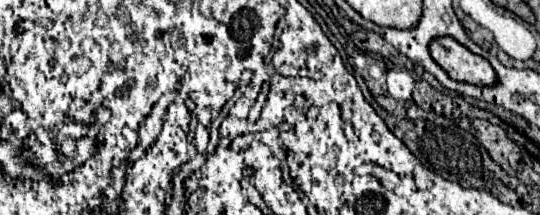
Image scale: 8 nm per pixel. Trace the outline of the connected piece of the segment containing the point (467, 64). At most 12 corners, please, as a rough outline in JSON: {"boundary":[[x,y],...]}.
{"boundary":[[451,36],[431,40],[433,60],[453,78],[493,84],[491,64]]}

